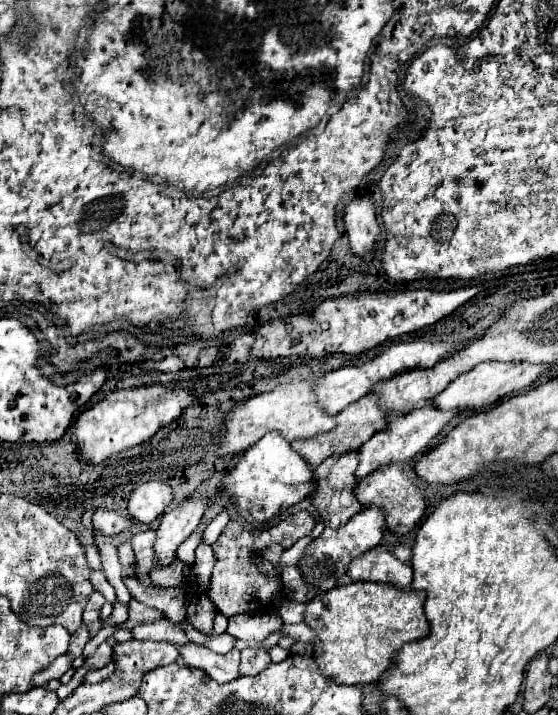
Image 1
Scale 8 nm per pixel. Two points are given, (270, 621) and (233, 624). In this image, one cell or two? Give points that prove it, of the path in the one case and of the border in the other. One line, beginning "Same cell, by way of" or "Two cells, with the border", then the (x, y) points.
Same cell, by way of (271, 624), (239, 631)

